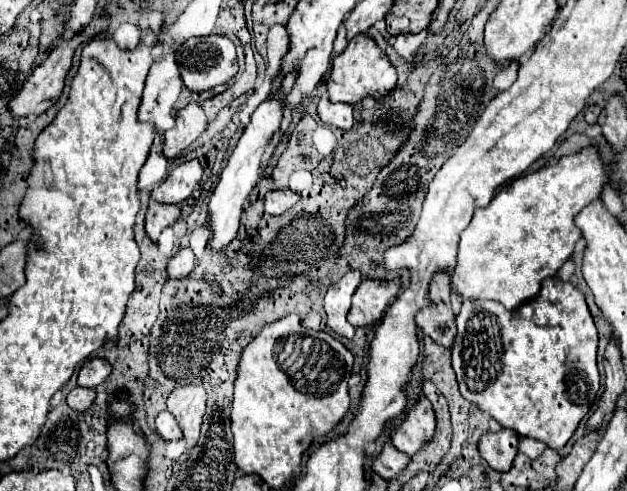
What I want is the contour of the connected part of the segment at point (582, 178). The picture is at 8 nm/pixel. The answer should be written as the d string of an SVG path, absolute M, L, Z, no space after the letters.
M587 146L577 150L575 154L561 156L553 166L539 168L535 172L517 176L513 182L503 186L489 206L477 208L473 214L471 224L461 232L459 252L457 252L457 266L451 274L451 282L457 292L467 300L497 300L507 310L513 310L541 290L541 280L555 276L557 270L571 258L575 250L575 242L581 238L581 230L575 226L575 216L589 206L591 202L599 200L603 188L611 182L607 166L601 158L597 146Z

